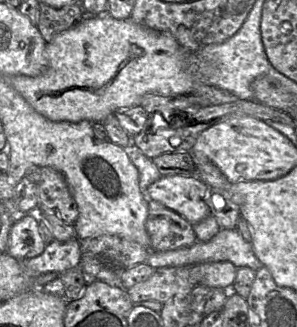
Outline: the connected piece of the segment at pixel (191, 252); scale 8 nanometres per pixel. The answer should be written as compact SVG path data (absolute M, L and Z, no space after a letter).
M221 228L211 240L196 241L190 247L151 251L146 260L154 269L222 261L233 263L237 269L249 267L257 271L263 266L253 251L252 243L246 241L237 228Z

